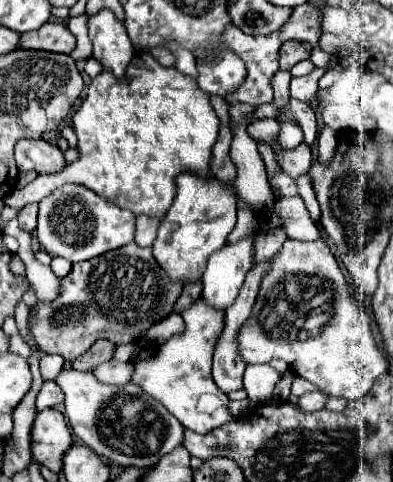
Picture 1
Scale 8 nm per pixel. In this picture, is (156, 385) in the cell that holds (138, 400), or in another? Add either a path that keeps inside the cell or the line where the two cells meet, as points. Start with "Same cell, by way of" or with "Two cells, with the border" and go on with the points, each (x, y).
Two cells, with the border (130, 383), (136, 384), (145, 394), (161, 402), (183, 425), (184, 429)

